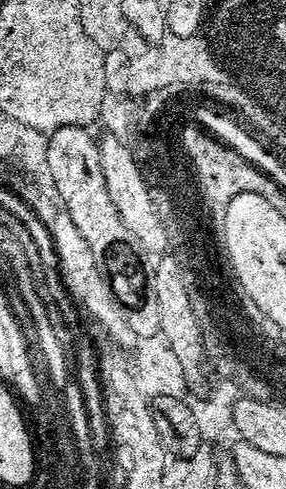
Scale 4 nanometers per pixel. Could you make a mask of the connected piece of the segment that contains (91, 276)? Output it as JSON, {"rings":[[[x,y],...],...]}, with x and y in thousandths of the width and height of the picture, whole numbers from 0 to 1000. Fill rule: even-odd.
{"rings":[[[217,429],[196,431],[189,450],[175,452],[171,468],[182,495],[206,526],[206,552],[217,558],[220,583],[252,616],[304,622],[332,663],[360,679],[378,679],[416,703],[444,703],[465,695],[465,681],[444,656],[441,636],[423,628],[395,589],[374,583],[374,573],[357,564],[353,542],[318,524],[311,501],[297,487],[283,487],[269,462],[255,462],[255,446]],[[406,613],[406,616],[402,616]]]}

